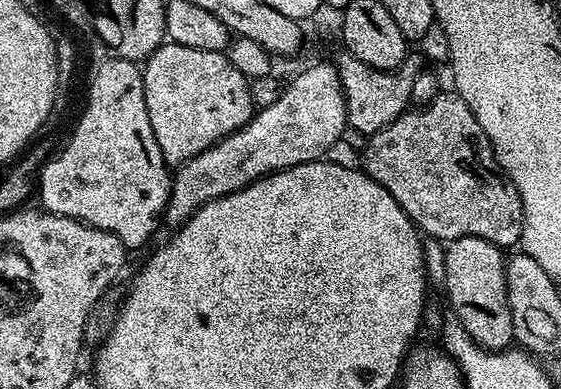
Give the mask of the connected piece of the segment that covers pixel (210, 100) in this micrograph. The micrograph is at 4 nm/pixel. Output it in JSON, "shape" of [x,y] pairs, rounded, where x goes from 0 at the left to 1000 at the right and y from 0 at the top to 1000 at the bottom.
{"shape":[[[292,105],[253,165],[251,180],[266,321],[273,321],[273,352],[280,352],[280,373],[301,424],[337,414],[381,368],[392,368],[403,347],[437,324],[458,283],[447,257],[444,206],[415,177],[410,149],[399,134],[337,126],[330,116]]]}

